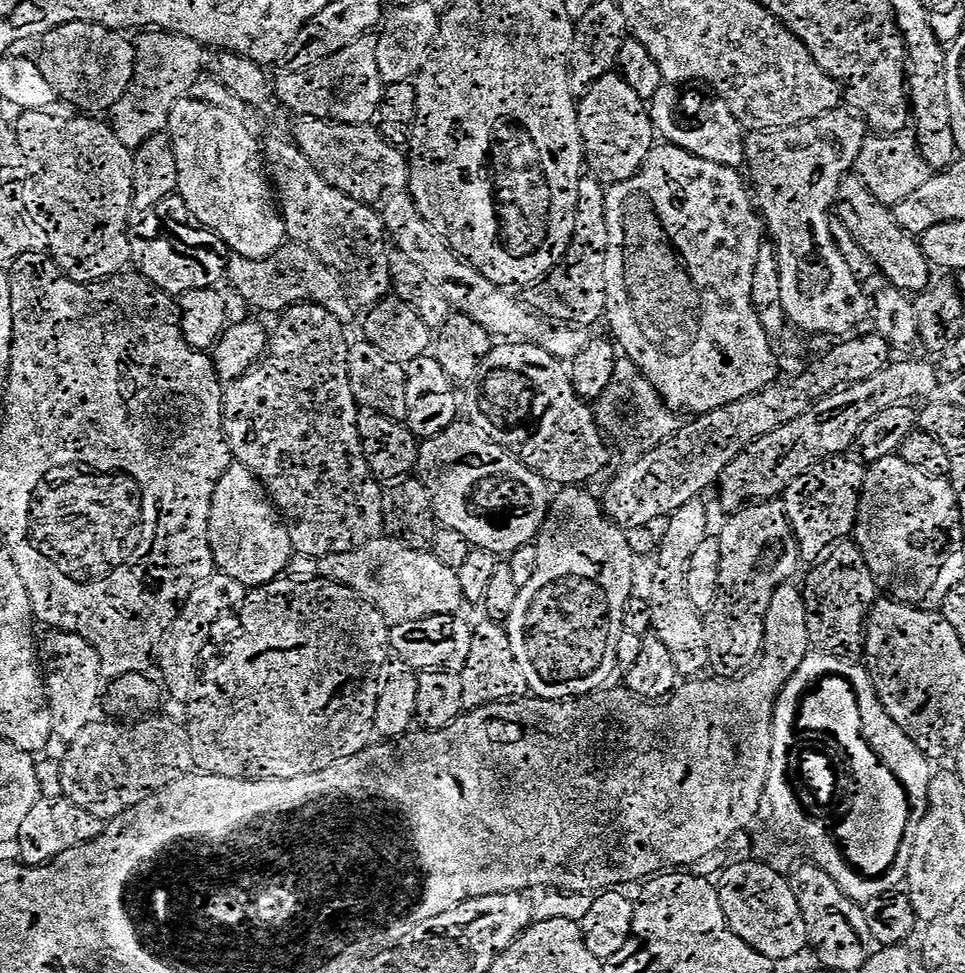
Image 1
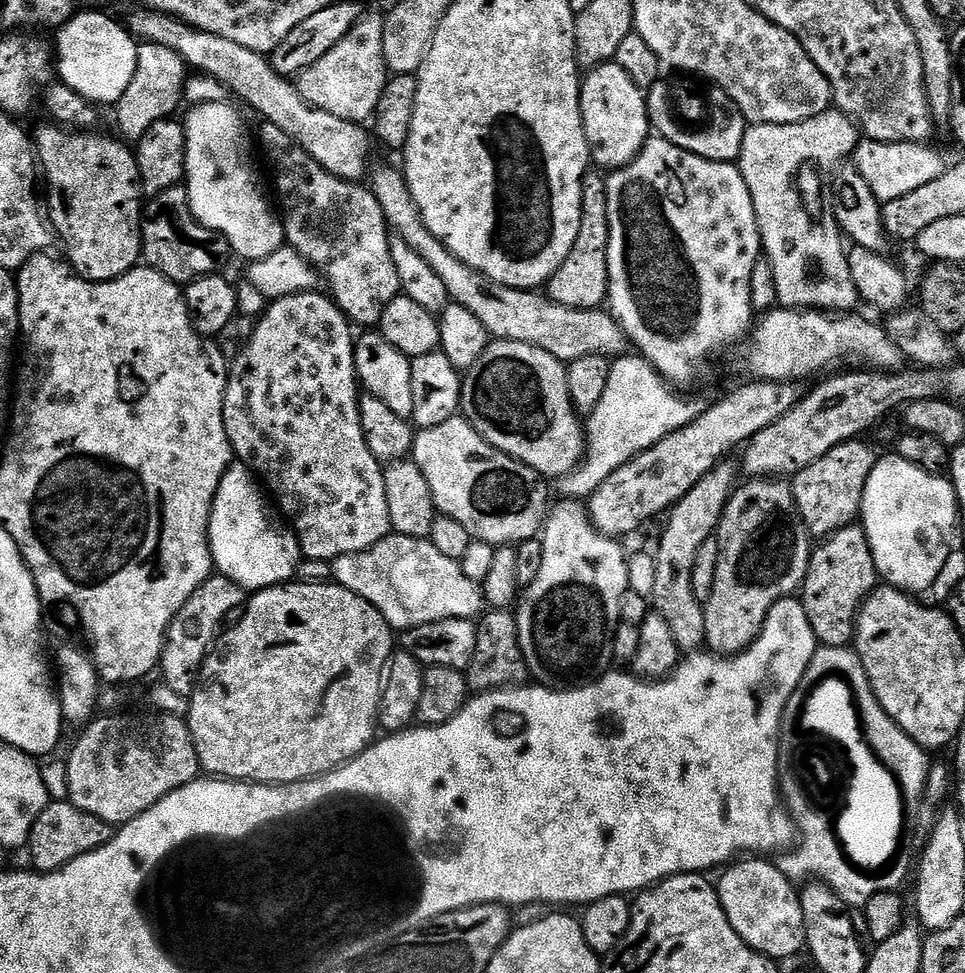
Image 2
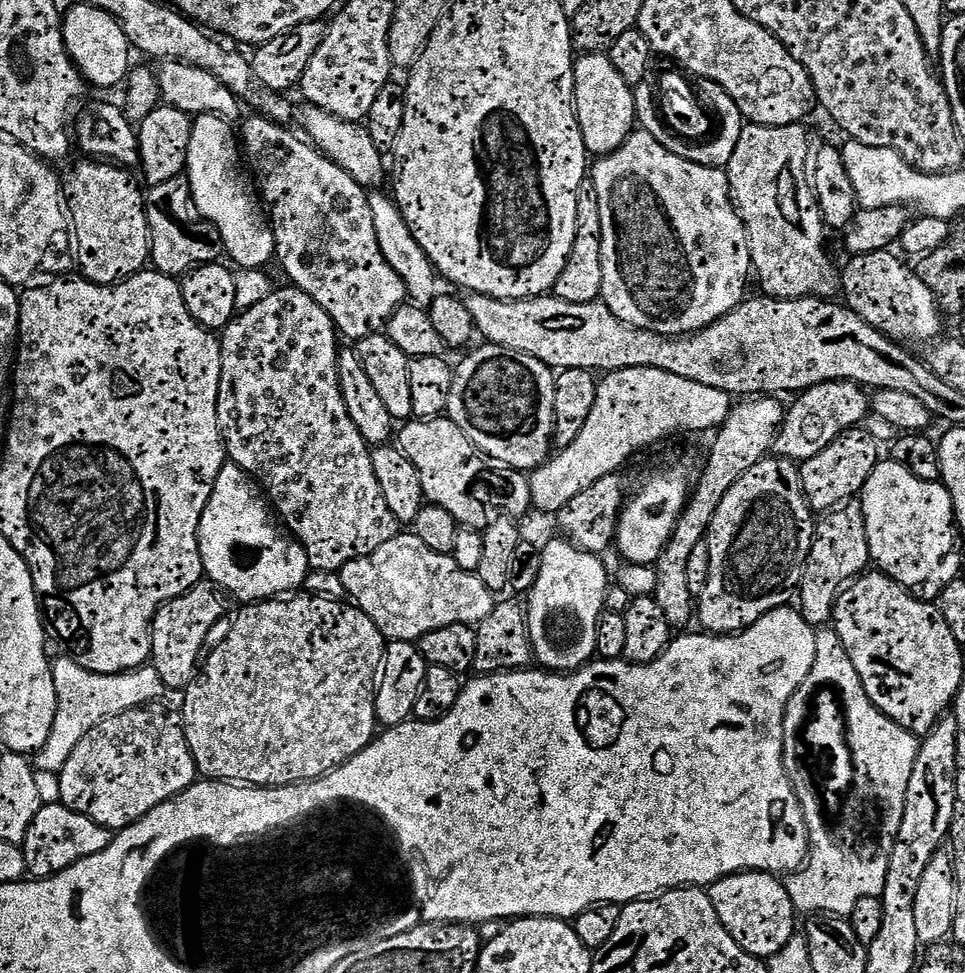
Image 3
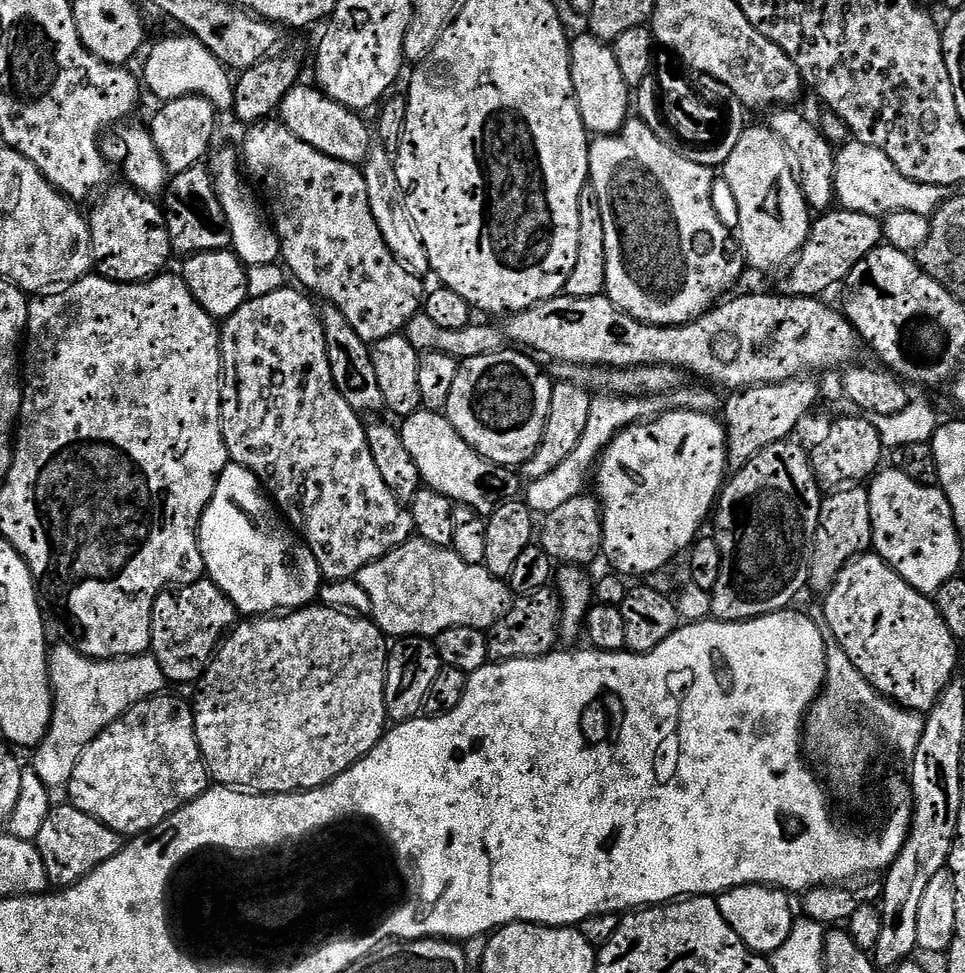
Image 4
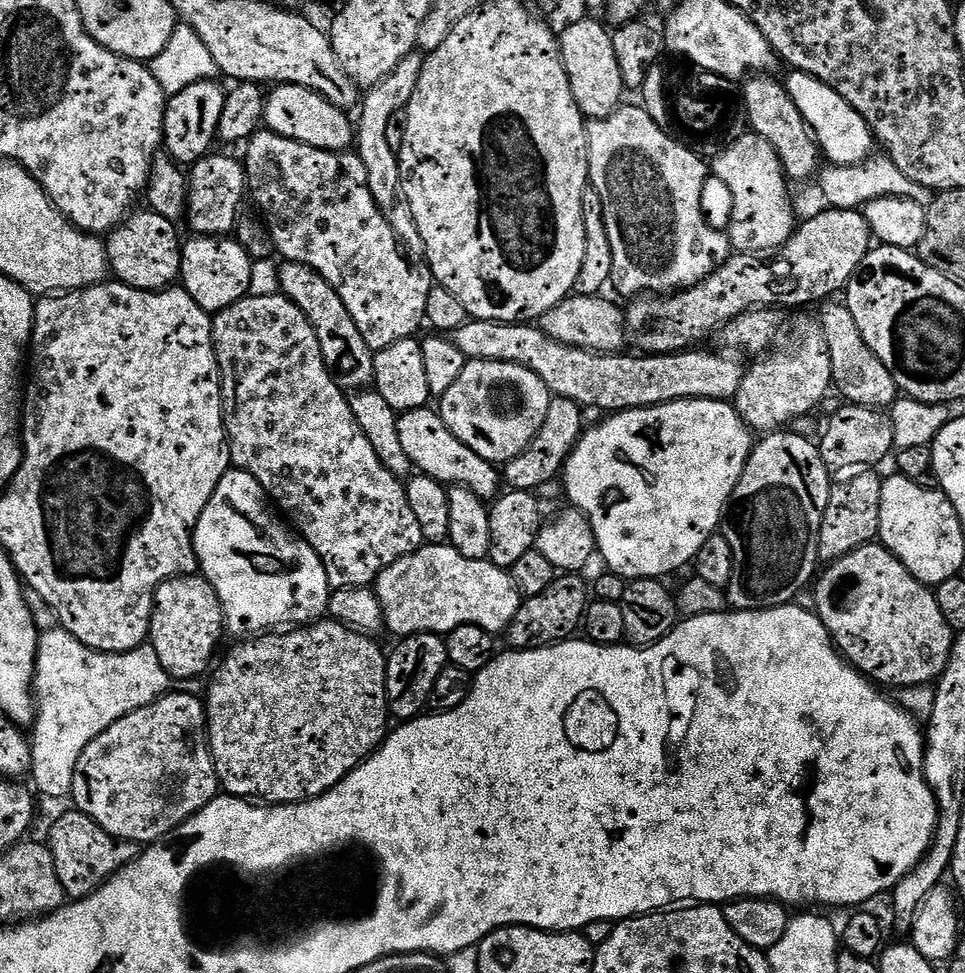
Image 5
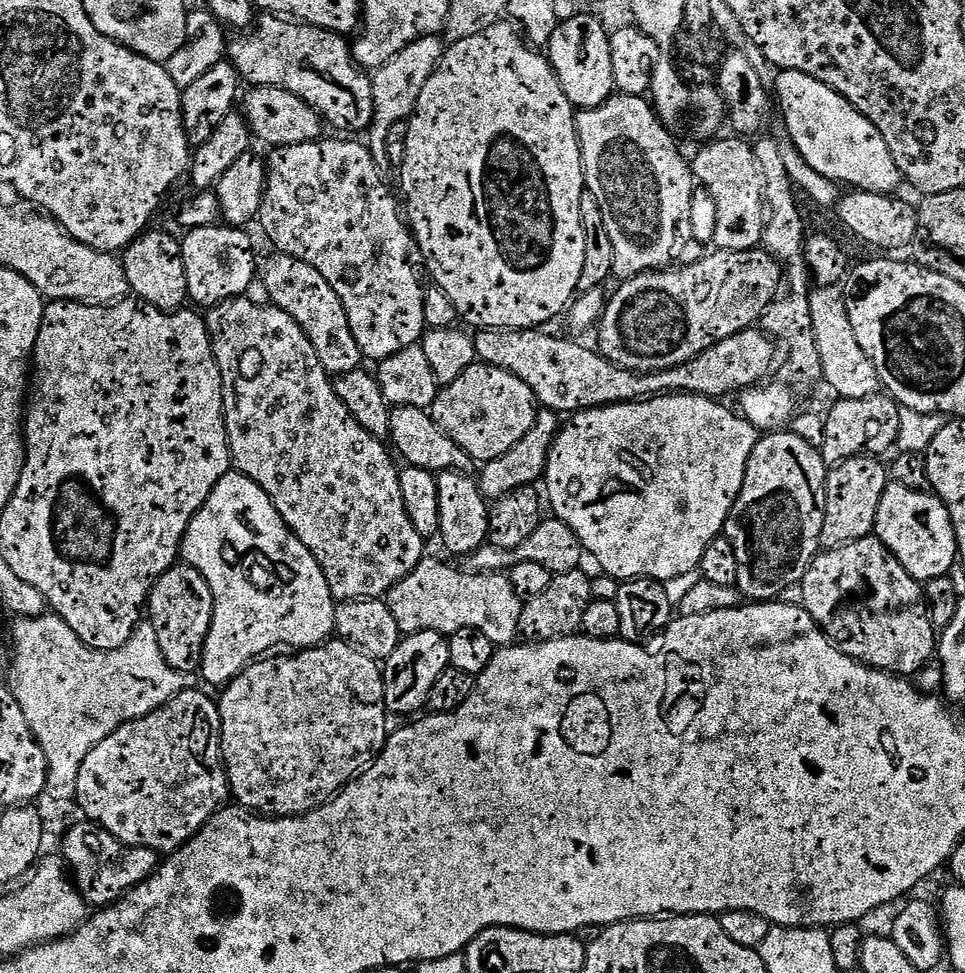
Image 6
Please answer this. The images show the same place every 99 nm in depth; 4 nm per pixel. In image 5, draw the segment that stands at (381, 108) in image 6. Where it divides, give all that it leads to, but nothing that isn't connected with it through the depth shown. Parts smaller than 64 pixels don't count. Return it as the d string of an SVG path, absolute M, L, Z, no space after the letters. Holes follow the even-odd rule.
M413 54L402 58L402 62L398 62L396 69L385 80L367 89L358 108L358 113L360 112L360 124L358 120L358 148L360 144L360 149L358 149L358 155L362 166L366 168L370 194L374 198L378 210L384 215L392 231L396 233L397 241L404 246L412 243L415 245L419 241L420 235L404 193L404 183L400 177L400 158L399 155L390 150L386 140L386 130L394 118L399 117L407 109L410 98L416 89L418 78L422 74L423 65L423 55Z

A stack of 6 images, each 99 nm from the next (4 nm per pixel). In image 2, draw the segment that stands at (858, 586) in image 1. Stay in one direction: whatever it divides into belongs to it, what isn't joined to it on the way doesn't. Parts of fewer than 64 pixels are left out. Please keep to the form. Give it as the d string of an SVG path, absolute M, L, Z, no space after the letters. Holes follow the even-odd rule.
M853 522L838 529L813 547L798 599L804 605L806 618L810 618L810 626L823 647L843 648L853 643L856 613L877 584L874 554L870 554L870 542L859 523Z

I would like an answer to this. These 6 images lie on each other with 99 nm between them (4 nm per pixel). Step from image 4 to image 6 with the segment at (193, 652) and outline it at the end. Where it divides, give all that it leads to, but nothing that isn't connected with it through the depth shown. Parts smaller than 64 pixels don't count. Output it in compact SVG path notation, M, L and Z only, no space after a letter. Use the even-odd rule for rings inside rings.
M187 562L177 563L157 578L148 596L146 612L152 615L150 623L154 626L154 634L158 634L158 646L162 646L162 654L171 668L189 674L199 669L213 610L214 598L206 578Z

